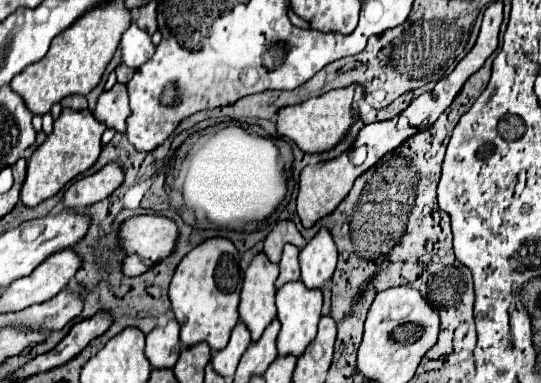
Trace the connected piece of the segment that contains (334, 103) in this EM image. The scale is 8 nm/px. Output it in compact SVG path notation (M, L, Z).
M348 86L348 88L340 88L340 90L332 90L324 96L306 100L302 104L296 106L288 106L282 108L278 112L278 132L286 138L290 138L300 150L308 152L308 154L322 154L332 150L336 144L340 144L340 140L348 134L348 130L352 128L354 120L352 120L352 102L354 102L354 92L356 86Z

